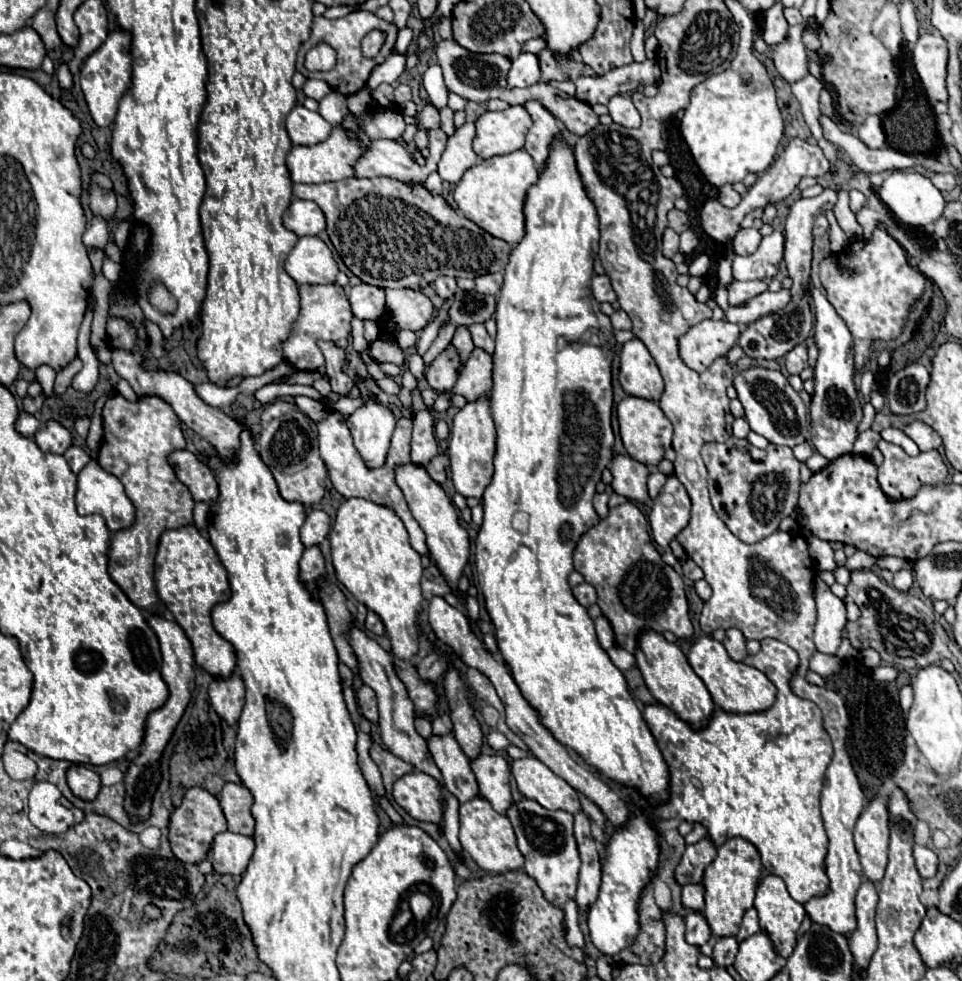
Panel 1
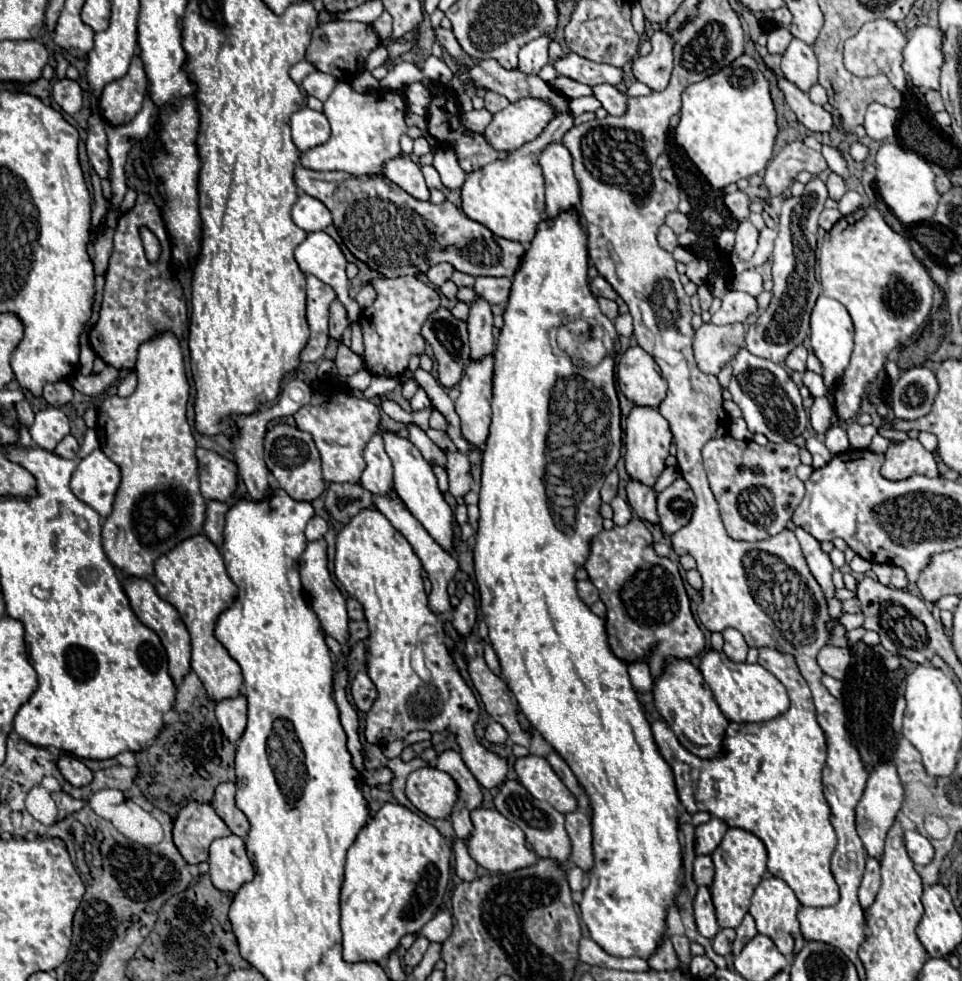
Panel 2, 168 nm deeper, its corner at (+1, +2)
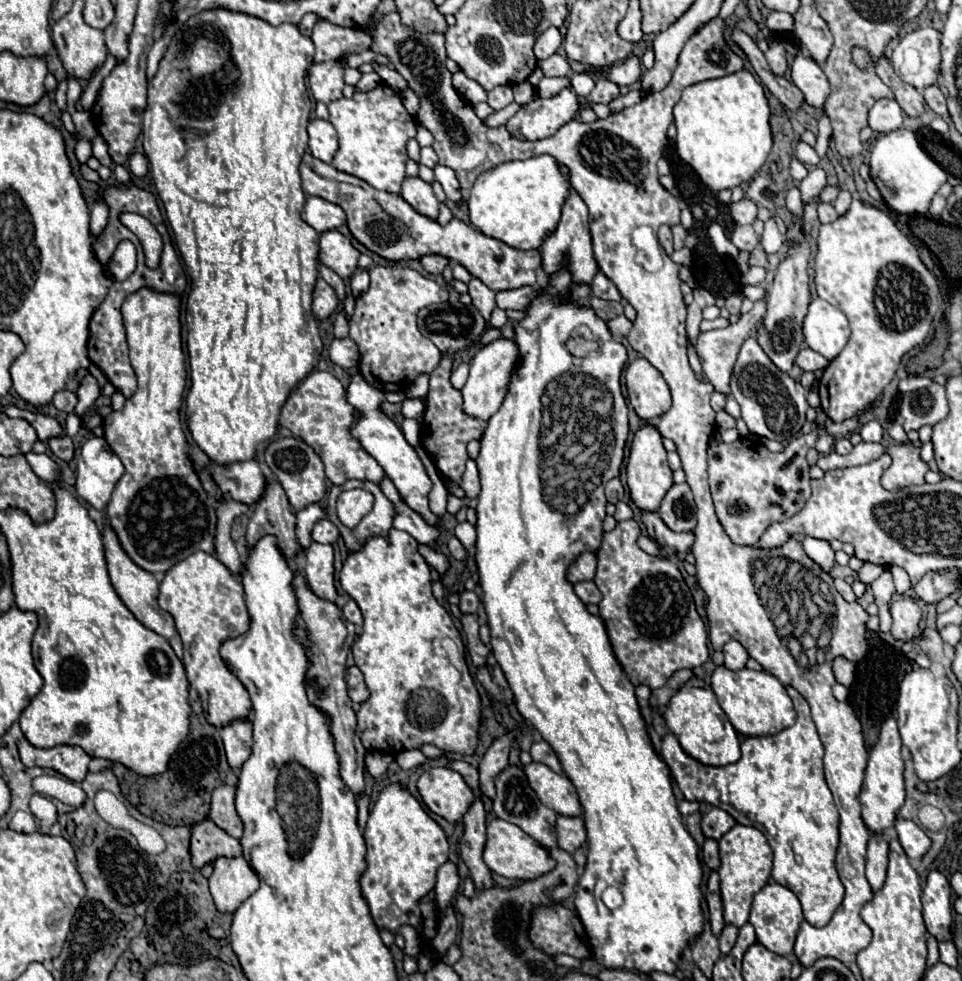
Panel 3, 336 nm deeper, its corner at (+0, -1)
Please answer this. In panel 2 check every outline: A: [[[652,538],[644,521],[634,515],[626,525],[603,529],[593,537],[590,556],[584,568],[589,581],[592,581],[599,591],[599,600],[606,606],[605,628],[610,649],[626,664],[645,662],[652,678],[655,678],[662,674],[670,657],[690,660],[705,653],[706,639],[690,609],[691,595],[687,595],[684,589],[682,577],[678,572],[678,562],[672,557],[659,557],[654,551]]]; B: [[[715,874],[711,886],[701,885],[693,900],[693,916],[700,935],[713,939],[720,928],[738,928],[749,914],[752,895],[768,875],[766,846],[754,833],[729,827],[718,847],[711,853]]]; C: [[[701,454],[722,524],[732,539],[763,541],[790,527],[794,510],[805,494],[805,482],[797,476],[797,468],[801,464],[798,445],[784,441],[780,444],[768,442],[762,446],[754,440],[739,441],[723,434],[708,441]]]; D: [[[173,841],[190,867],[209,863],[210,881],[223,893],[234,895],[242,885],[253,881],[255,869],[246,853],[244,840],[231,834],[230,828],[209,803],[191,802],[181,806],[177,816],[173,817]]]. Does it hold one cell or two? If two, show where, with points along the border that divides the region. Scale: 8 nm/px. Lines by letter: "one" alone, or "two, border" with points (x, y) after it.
A: one
B: two, border (709, 886), (715, 919), (720, 927)
C: one
D: two, border (231, 834), (217, 838), (209, 846), (207, 861)

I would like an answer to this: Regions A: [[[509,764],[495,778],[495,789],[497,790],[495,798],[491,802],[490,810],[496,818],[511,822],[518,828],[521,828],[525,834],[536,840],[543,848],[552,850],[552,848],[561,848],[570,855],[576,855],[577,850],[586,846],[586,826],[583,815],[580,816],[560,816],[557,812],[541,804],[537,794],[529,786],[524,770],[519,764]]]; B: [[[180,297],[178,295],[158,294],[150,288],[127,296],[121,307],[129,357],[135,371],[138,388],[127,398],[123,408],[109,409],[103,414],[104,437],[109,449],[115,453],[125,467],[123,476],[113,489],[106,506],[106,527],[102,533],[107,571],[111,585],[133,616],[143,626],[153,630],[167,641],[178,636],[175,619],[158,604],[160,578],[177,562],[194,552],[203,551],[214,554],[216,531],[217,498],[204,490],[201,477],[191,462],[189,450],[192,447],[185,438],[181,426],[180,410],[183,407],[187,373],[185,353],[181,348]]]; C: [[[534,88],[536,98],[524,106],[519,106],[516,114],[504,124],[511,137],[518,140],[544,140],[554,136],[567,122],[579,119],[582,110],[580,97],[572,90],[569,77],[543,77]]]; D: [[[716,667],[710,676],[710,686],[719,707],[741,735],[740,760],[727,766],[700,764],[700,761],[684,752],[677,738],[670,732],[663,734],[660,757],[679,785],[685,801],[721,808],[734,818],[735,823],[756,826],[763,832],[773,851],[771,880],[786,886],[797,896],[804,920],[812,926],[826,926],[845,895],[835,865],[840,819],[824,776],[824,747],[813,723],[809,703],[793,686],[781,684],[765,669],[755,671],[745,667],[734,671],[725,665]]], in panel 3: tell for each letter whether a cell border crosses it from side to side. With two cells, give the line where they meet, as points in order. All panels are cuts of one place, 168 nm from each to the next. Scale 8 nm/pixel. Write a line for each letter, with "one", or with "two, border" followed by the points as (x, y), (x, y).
A: two, border (558, 815), (554, 826), (558, 846)
B: two, border (107, 525), (114, 531), (122, 550), (140, 567), (158, 576)
C: two, border (571, 89), (569, 87), (564, 88), (550, 97), (536, 97)
D: two, border (786, 687), (786, 693), (795, 712), (794, 721), (774, 733), (741, 736)

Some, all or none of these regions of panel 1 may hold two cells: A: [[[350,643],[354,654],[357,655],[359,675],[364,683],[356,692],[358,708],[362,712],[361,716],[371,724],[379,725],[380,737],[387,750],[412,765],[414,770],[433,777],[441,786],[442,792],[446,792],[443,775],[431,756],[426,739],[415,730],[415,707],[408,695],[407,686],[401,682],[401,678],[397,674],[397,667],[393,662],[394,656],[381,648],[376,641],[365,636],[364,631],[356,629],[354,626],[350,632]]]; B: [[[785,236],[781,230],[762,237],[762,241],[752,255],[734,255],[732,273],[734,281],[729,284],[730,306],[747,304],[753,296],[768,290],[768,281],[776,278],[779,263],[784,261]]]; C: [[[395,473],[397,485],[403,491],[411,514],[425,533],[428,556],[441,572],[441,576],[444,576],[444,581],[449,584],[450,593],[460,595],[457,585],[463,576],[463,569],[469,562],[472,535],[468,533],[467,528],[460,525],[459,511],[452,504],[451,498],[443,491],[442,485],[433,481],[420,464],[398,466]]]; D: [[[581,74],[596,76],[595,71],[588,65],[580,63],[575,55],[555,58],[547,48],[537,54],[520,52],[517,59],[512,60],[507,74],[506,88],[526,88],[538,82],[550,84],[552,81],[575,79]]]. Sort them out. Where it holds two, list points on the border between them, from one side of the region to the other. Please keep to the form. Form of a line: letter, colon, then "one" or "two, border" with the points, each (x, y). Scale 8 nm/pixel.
A: two, border (364, 685), (366, 684), (376, 697), (378, 723)
B: two, border (734, 280), (765, 279), (767, 281)
C: one
D: two, border (537, 54), (539, 68), (539, 81)

